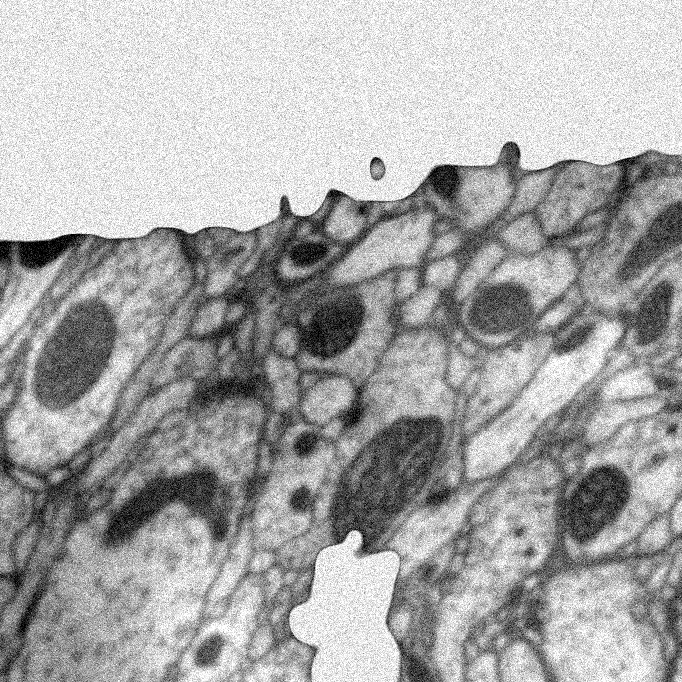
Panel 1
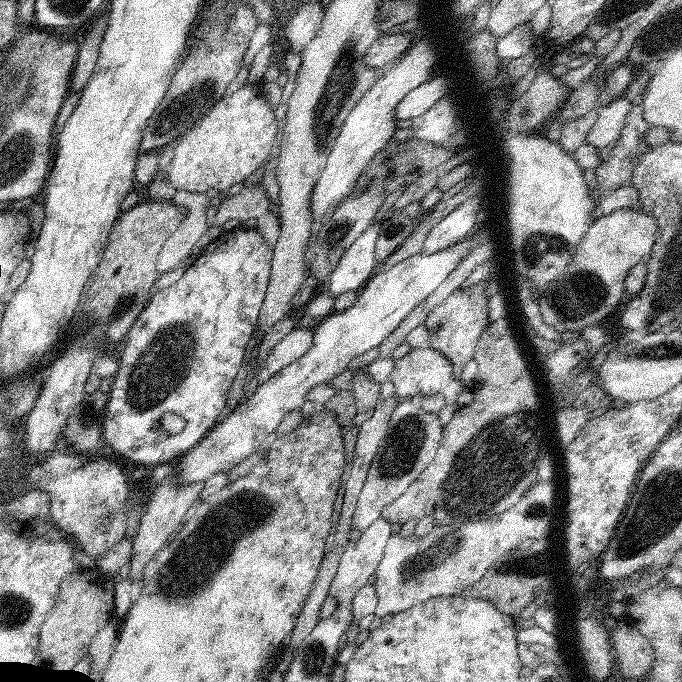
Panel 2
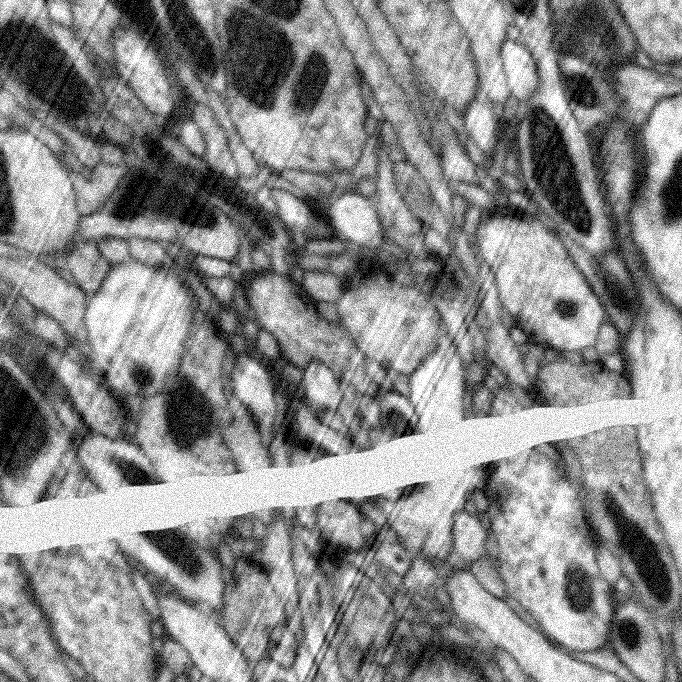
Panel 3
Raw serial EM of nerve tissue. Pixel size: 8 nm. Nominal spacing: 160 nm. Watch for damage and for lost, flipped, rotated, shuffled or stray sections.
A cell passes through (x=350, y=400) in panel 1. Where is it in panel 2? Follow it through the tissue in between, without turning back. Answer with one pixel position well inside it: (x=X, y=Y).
(x=423, y=373)

